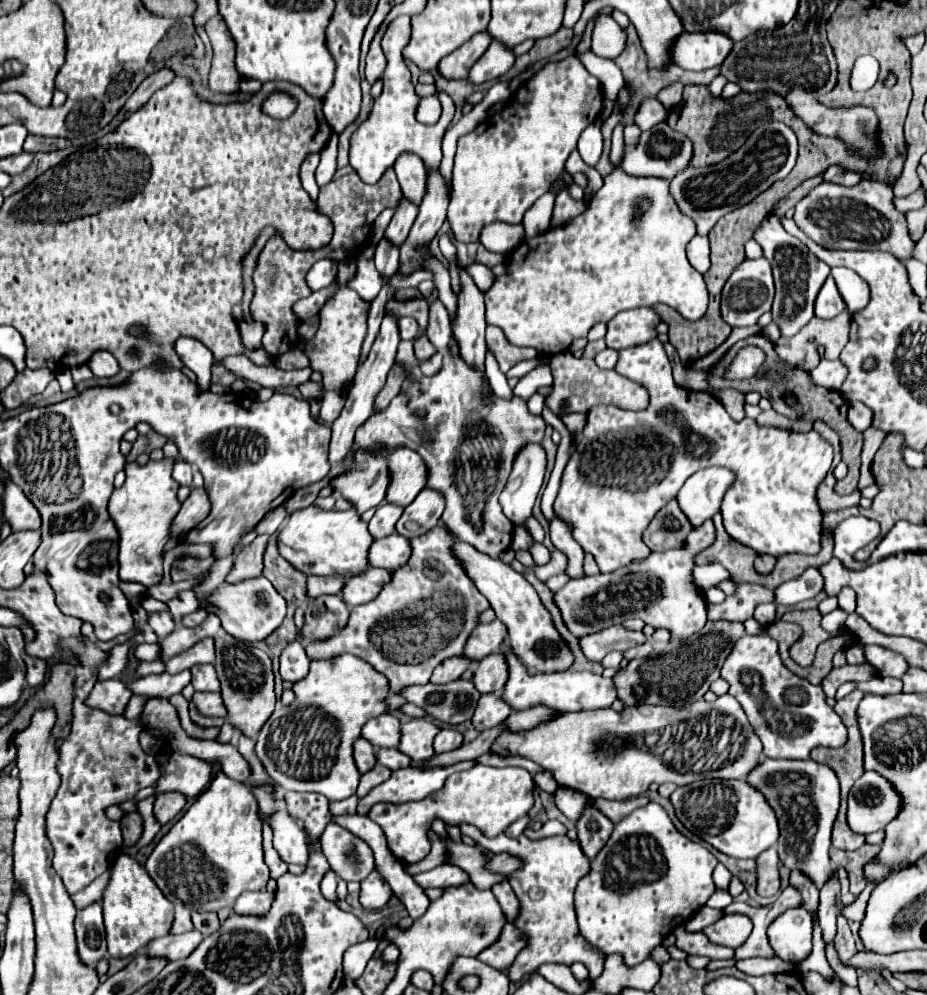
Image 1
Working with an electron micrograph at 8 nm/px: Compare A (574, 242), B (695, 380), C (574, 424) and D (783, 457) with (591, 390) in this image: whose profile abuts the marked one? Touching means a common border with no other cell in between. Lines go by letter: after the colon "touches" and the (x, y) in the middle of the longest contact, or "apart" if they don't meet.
A: touches (559, 352)
B: apart
C: touches (573, 412)
D: touches (621, 406)

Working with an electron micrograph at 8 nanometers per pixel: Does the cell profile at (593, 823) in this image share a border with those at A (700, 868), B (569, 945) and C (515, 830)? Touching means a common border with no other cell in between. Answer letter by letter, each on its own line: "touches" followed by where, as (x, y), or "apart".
A: touches (604, 843)
B: touches (582, 850)
C: apart

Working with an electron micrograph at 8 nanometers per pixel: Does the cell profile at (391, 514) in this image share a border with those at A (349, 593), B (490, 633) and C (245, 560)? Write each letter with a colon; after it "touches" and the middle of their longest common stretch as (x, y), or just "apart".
A: apart
B: apart
C: apart

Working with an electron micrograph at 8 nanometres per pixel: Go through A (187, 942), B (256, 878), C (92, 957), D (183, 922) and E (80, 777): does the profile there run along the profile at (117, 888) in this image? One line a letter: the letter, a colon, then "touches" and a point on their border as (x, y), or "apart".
A: touches (156, 938)
B: touches (157, 886)
C: touches (104, 927)
D: touches (174, 917)
E: touches (113, 861)

